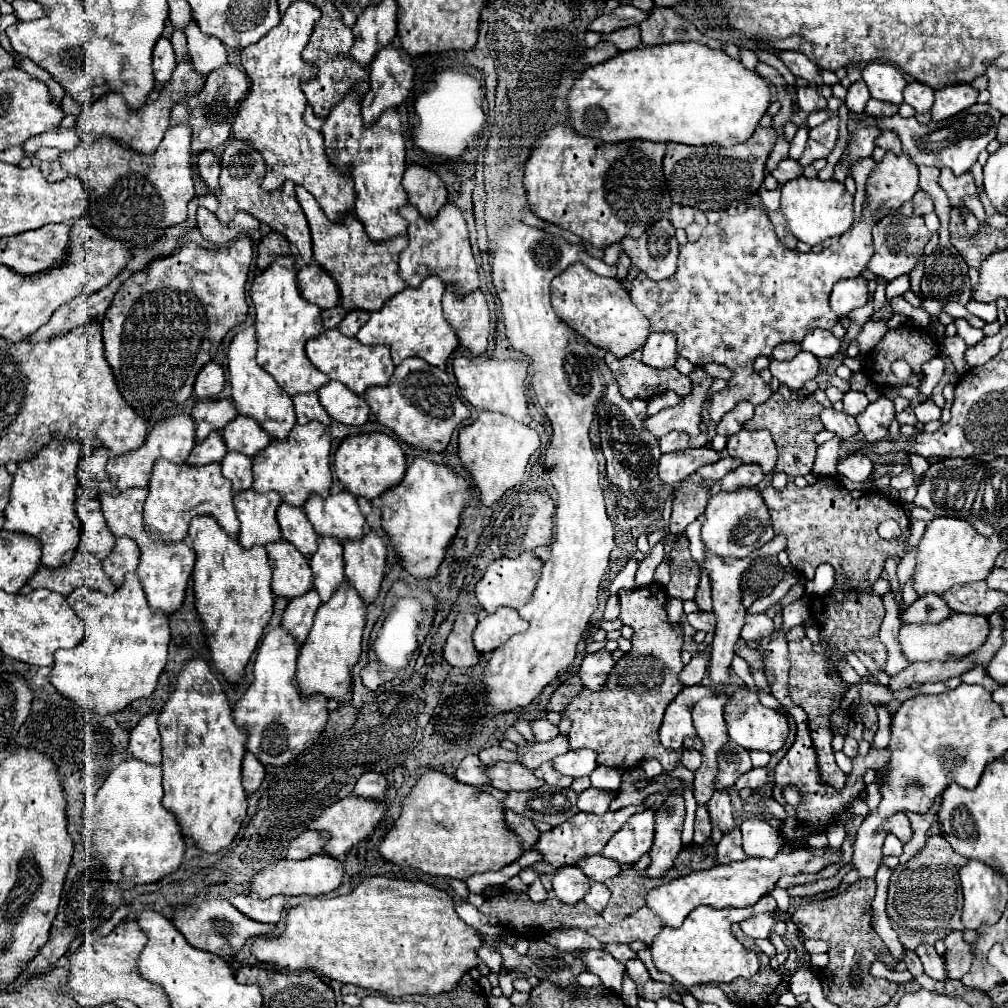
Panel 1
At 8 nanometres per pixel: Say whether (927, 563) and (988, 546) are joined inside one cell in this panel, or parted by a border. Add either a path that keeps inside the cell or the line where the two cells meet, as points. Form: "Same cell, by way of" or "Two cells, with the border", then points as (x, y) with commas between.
Same cell, by way of (946, 558)

